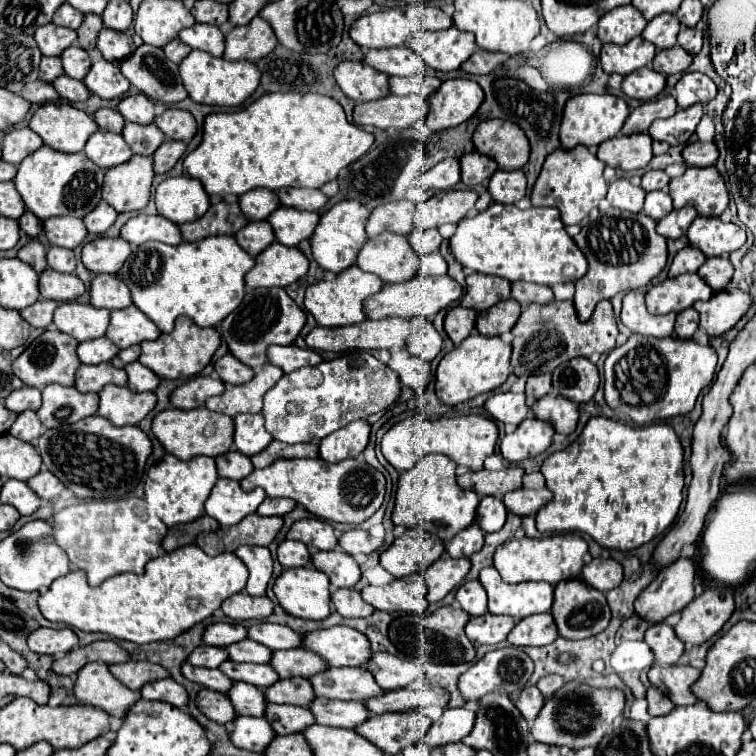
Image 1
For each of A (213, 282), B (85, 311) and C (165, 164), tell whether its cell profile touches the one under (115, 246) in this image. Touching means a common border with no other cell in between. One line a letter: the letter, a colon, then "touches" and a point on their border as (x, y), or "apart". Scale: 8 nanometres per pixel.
A: touches (125, 260)
B: apart
C: apart

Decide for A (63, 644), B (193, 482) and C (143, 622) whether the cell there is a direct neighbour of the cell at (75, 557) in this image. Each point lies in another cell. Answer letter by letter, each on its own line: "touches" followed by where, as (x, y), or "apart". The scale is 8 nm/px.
A: apart
B: touches (152, 510)
C: touches (114, 574)

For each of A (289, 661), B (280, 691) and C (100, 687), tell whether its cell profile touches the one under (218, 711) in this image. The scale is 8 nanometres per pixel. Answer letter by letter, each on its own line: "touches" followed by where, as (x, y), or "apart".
A: apart
B: apart
C: apart

